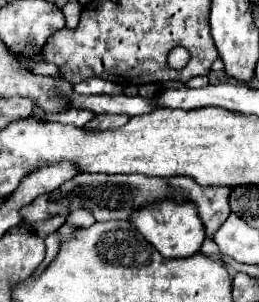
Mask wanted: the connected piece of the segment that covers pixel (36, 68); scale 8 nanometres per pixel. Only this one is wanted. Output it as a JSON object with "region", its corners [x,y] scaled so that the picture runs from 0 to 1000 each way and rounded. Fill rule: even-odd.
{"region":[[[73,182],[66,189],[69,202],[85,202],[97,215],[120,225],[124,242],[131,248],[178,248],[178,255],[208,255],[208,262],[239,262],[239,248],[232,248],[232,228],[216,222],[216,215],[201,215],[201,209],[131,209],[93,185]]]}

